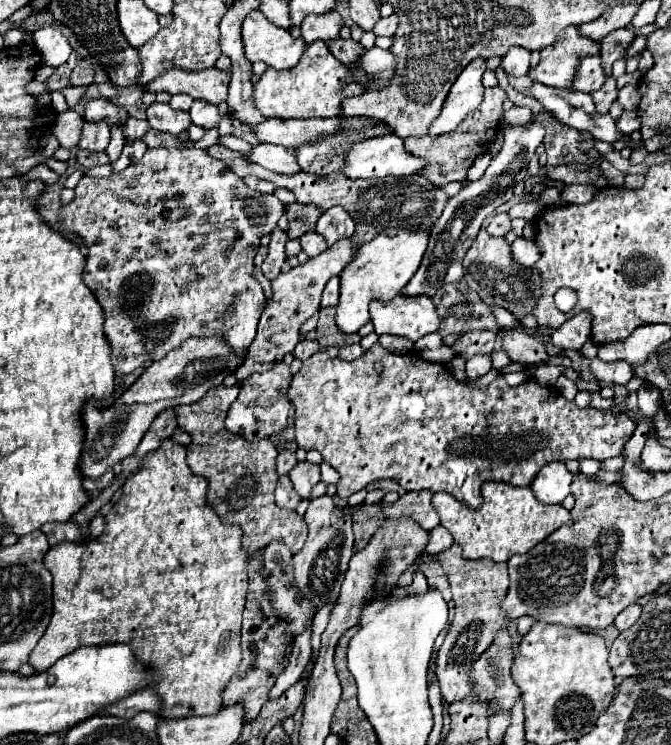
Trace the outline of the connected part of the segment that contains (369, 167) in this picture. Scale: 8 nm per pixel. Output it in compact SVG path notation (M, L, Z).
M390 133L350 147L344 155L342 173L348 179L380 179L388 175L414 175L422 167L422 159L406 155L404 141Z

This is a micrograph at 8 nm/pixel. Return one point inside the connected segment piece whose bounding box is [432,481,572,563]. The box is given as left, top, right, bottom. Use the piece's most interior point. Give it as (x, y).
(511, 521)

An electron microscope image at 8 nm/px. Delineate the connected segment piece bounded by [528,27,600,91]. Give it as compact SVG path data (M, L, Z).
M568 27L550 47L540 51L540 63L528 75L542 85L574 91L574 75L582 59L590 55L600 55L600 43L580 35L578 27Z

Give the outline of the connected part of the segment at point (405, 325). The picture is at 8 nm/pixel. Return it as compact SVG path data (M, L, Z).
M396 295L388 303L374 299L370 303L370 319L378 335L402 335L410 341L416 341L426 333L434 333L440 325L432 299L424 295Z

